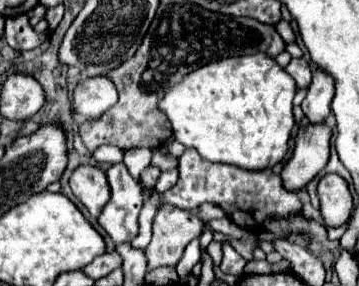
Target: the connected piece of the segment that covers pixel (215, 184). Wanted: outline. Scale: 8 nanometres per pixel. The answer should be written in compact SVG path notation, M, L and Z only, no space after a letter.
M185 149L179 159L179 185L169 189L167 193L159 195L155 189L149 191L149 199L145 199L145 207L139 215L139 235L133 239L133 247L145 249L151 241L151 223L153 217L163 203L175 203L181 209L197 209L201 203L213 203L225 211L225 215L239 227L247 231L261 229L261 223L269 217L287 217L287 215L301 215L301 199L295 191L283 187L283 181L273 169L259 169L259 171L245 171L241 167L225 165L225 163L209 163L197 155L197 151Z

